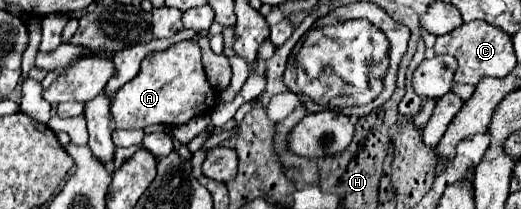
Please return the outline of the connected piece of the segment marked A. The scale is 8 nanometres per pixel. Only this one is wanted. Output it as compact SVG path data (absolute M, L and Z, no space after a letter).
M192 40L172 44L162 52L150 52L142 60L136 78L126 82L112 98L110 112L118 130L146 128L150 124L180 126L188 120L210 114L218 104L218 92L210 86L200 60L200 46Z

